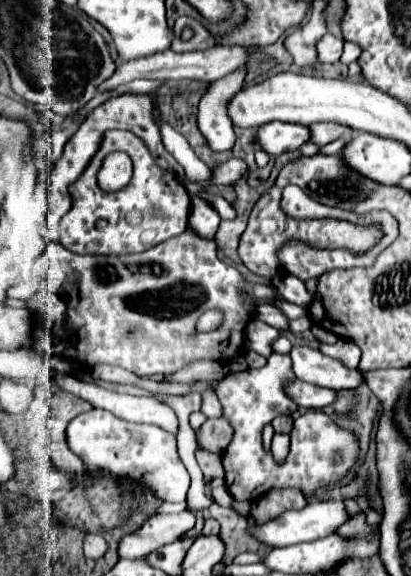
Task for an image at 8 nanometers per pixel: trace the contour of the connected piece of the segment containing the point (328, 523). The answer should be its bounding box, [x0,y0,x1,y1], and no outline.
[246,501,346,547]

